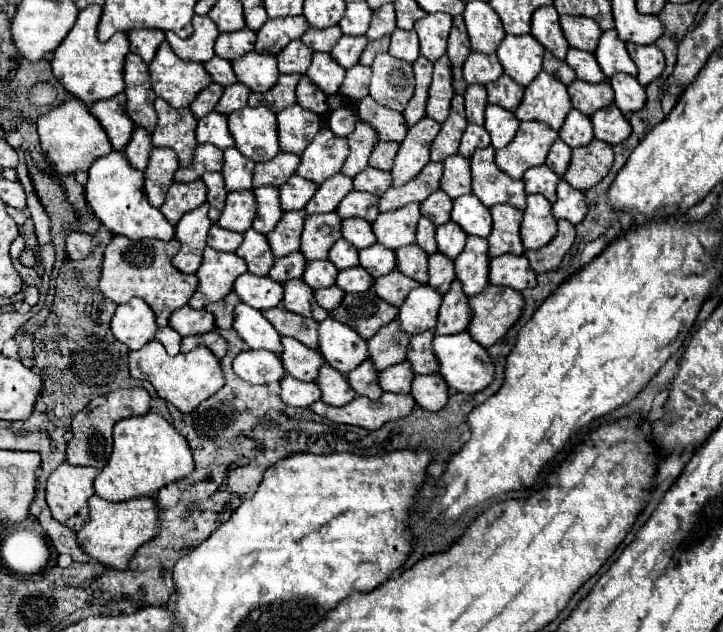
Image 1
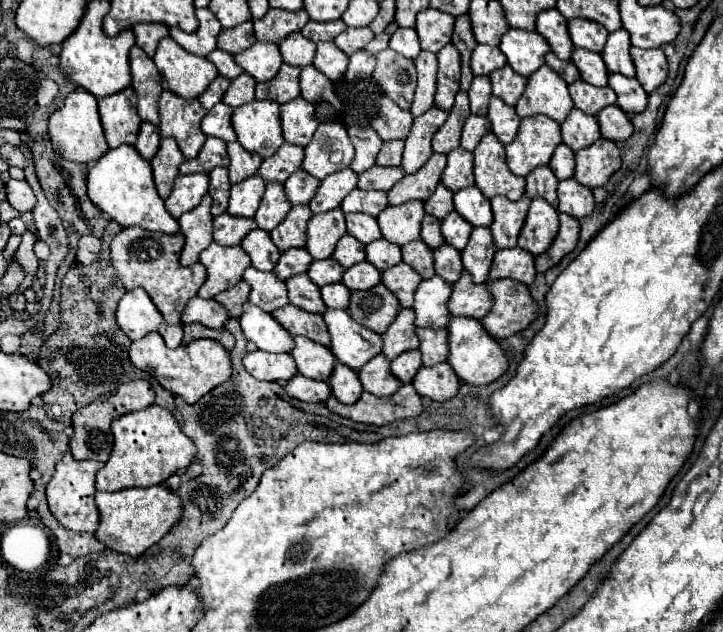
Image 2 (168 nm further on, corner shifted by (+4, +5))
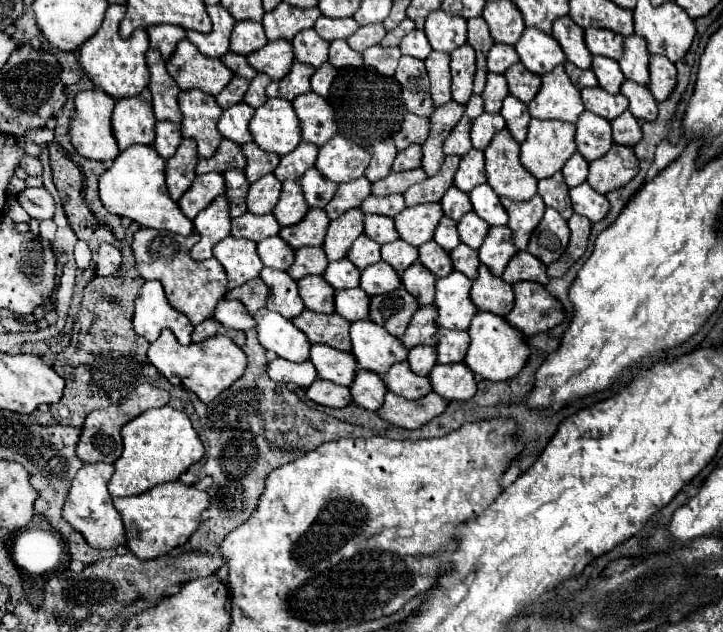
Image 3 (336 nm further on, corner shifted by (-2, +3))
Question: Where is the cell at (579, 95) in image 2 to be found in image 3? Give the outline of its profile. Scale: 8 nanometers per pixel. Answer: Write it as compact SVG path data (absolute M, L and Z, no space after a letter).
M585 87L585 89L581 89L581 97L583 97L585 109L589 109L591 113L597 113L599 117L603 117L607 121L621 115L629 105L621 93L611 95L601 87Z

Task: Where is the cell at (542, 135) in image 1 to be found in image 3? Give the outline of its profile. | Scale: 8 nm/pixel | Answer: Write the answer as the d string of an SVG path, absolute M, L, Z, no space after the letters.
M531 119L527 139L521 143L521 163L533 177L545 179L561 171L575 151L573 123Z

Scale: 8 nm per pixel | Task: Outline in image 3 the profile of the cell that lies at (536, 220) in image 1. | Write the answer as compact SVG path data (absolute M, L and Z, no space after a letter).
M547 207L541 223L535 227L531 235L527 251L541 259L545 265L549 265L565 253L567 241L569 241L567 221L553 207Z

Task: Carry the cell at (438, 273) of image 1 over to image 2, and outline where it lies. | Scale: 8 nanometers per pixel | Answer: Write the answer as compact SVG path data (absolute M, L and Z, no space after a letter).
M441 245L435 249L435 273L441 275L447 283L455 283L461 277L463 261L459 257L459 251L451 245Z

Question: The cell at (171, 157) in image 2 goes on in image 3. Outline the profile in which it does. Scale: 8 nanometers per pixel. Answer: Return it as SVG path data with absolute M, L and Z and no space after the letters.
M183 139L177 147L177 153L171 159L167 159L165 181L173 201L179 201L181 195L189 189L191 181L195 179L197 161L197 143L193 139Z

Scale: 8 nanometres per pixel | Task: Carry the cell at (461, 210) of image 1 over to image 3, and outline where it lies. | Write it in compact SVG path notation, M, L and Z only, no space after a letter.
M483 183L483 185L477 185L471 193L469 193L469 199L471 199L471 205L473 205L473 211L483 219L487 221L489 225L505 225L507 223L507 215L505 215L505 209L499 201L499 197L493 193L493 189Z

